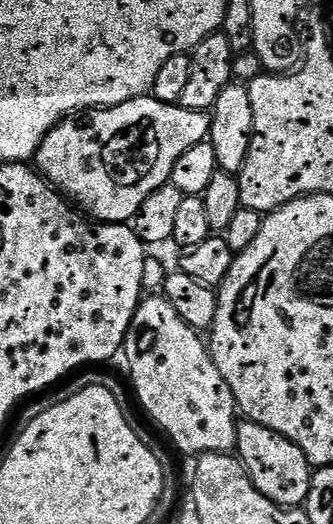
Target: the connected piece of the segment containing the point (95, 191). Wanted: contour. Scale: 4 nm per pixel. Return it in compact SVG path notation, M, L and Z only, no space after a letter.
M151 97L128 99L125 103L119 103L117 107L92 109L87 113L81 114L79 117L65 117L61 119L58 126L50 129L50 133L46 133L42 145L36 151L34 163L40 174L43 175L57 191L67 196L81 212L87 213L93 220L102 223L123 223L128 225L135 220L138 209L142 209L142 201L146 201L146 197L150 197L150 193L154 193L154 189L164 186L165 183L171 180L174 161L178 161L178 157L182 157L182 153L186 153L186 149L194 149L194 145L205 142L205 140L209 138L211 130L212 116L207 111L191 111L175 103L163 103Z

